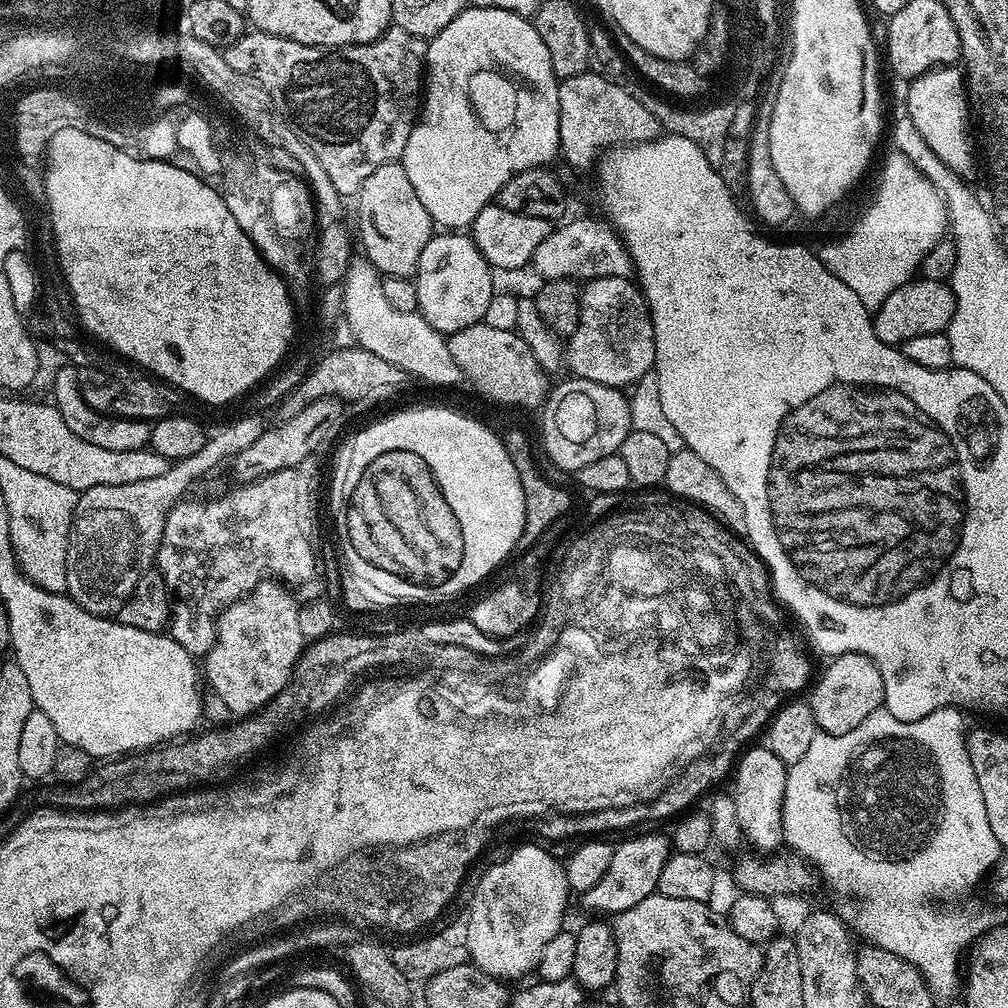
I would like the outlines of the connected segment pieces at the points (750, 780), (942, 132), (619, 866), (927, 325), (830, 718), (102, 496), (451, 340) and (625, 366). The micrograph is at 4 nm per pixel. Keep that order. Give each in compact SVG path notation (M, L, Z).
M766 746L751 748L749 747L739 757L734 768L734 776L736 774L734 795L738 806L738 826L744 830L744 840L752 843L757 853L772 854L777 851L778 846L785 843L784 777L786 765Z
M941 66L932 69L931 72L923 72L915 80L907 85L908 87L908 108L906 115L912 119L918 134L926 138L926 144L940 161L948 167L951 172L961 178L968 178L976 168L976 160L972 157L972 144L968 141L968 120L970 124L970 105L968 102L968 90L964 83L964 74L959 67Z
M636 836L633 840L624 840L613 847L610 867L602 878L591 881L584 892L584 904L592 914L615 914L622 910L630 910L630 906L638 906L642 898L653 895L658 886L658 874L662 874L662 866L666 866L670 855L670 840L664 836Z
M913 278L907 284L898 286L882 306L875 309L872 325L882 338L882 342L893 346L903 346L910 338L918 338L918 334L938 334L947 329L954 318L956 299L952 293L951 283L943 280Z
M847 652L835 657L829 664L832 665L821 674L820 681L817 684L815 681L811 685L810 703L817 729L821 733L837 736L846 734L846 730L854 730L858 722L862 722L870 714L881 711L884 702L884 687L882 674L869 656Z
M253 413L238 419L216 436L211 435L205 439L197 453L169 465L167 472L161 477L150 478L149 481L130 482L129 485L94 486L78 494L67 548L67 595L71 596L76 604L88 613L96 615L110 616L120 608L138 584L141 574L149 571L155 563L156 552L165 530L165 518L173 504L185 497L185 491L196 480L212 471L220 462L233 459L262 436L266 421L261 417L261 413Z
M481 322L451 333L447 337L447 342L450 358L454 358L461 377L465 381L468 379L486 399L493 400L496 404L509 404L512 408L536 409L539 409L544 401L548 399L550 391L549 373L540 368L538 362L535 361L534 354L531 353L530 347L523 341L517 331L498 330L494 326Z
M627 276L587 281L580 294L578 326L566 340L566 368L572 371L569 373L577 380L602 382L624 390L653 371L655 362L652 315L639 287Z

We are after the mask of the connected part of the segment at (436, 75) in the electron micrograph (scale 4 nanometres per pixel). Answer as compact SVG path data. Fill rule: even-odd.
M465 7L463 12L426 44L426 83L422 88L422 107L418 112L415 126L410 130L410 138L406 142L406 150L402 163L406 170L406 178L410 178L410 186L418 198L422 198L422 206L430 214L433 225L444 230L464 230L472 225L474 218L487 206L493 203L500 193L500 188L514 174L531 168L543 168L551 165L552 159L560 152L560 107L558 106L558 90L560 85L554 74L554 66L550 62L550 50L546 50L546 42L538 34L535 23L527 16L519 16L510 10L497 8Z

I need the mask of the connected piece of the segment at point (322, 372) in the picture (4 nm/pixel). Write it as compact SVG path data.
M351 346L349 348L334 348L331 353L313 365L305 379L280 400L276 411L280 420L289 420L304 410L310 402L325 398L338 399L342 402L368 402L376 404L392 397L410 383L408 372L402 371L393 363L385 362L376 354L370 354L364 348Z

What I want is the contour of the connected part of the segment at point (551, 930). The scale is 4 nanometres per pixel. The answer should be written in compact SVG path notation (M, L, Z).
M524 844L518 853L512 852L501 864L496 864L470 892L472 922L468 927L468 954L471 963L486 974L498 976L505 982L513 982L519 976L531 973L546 950L550 938L561 935L564 911L568 908L570 882L564 876L564 864L556 861L544 848L536 844Z

